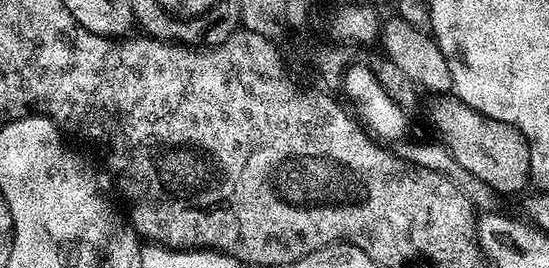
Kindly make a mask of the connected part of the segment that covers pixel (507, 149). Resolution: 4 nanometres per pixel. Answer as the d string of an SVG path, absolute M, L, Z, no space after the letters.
M444 95L433 101L436 102L432 105L432 119L440 131L441 138L439 137L439 140L451 153L452 160L457 161L462 167L466 167L466 171L470 171L470 175L474 175L474 179L481 181L491 192L493 189L496 193L516 193L519 189L527 190L529 188L527 185L530 185L532 175L530 147L527 139L513 125L502 123L498 119L490 119L486 115L474 111L474 107L470 107L455 95Z

